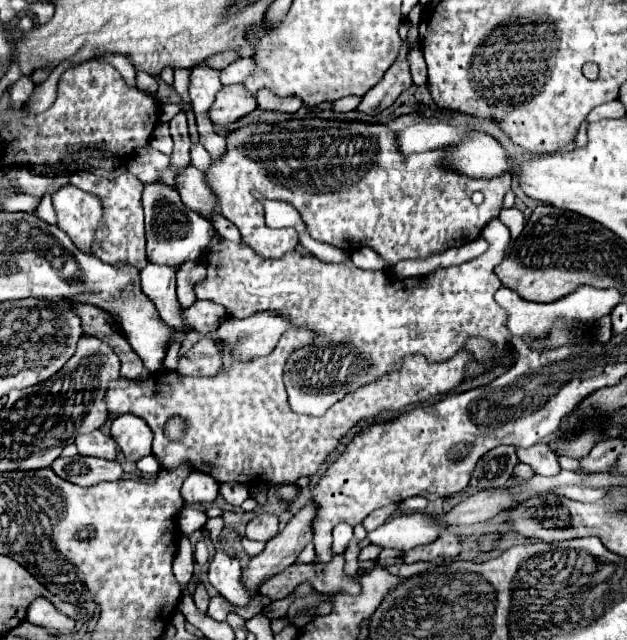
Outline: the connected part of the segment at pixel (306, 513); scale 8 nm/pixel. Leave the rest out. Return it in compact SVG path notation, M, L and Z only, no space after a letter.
M309 500L297 514L293 514L293 518L287 522L287 526L285 526L275 538L271 538L271 540L267 542L265 550L263 550L259 556L251 558L251 564L247 566L247 576L241 576L243 584L245 584L249 590L255 590L255 592L257 592L259 584L263 584L265 580L269 580L269 578L273 578L275 574L283 572L287 566L295 564L299 552L313 540L313 520L315 520L315 516L317 516L317 510L319 510L319 506L317 506L313 500Z

